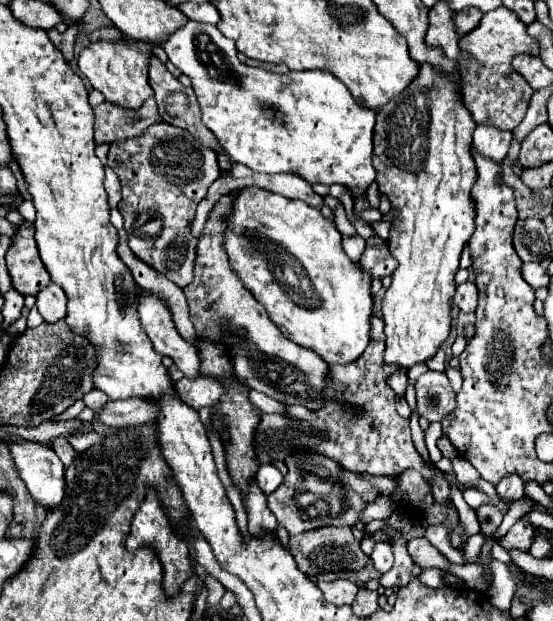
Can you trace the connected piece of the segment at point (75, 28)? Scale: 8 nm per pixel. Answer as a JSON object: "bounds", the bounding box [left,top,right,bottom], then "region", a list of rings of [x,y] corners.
{"bounds":[47,25,79,61],"region":[[[71,25],[65,33],[59,33],[57,29],[49,29],[47,35],[49,39],[53,41],[53,45],[63,53],[65,61],[71,61],[73,59],[73,43],[75,43],[75,37],[79,35],[79,25]]]}

